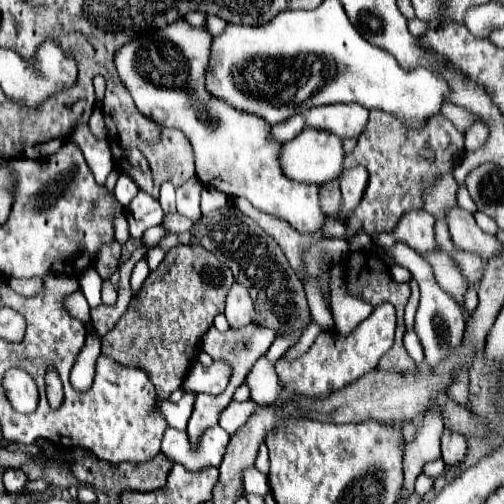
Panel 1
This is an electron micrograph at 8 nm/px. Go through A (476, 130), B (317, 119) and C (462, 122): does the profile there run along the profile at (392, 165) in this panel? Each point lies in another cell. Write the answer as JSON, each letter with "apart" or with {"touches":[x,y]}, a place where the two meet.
{"A":{"touches":[464,141]},"B":{"touches":[366,124]},"C":{"touches":[451,123]}}

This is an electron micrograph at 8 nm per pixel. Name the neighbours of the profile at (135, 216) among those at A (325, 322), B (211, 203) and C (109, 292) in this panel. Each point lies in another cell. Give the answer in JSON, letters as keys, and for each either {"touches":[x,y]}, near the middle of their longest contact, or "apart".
{"A":"apart","B":"apart","C":"apart"}

